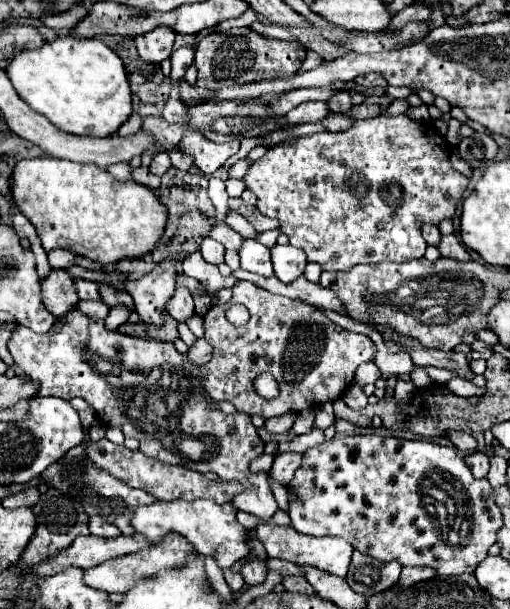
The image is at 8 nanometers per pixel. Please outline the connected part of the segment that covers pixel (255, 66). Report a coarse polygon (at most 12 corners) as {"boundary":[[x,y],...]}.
{"boundary":[[252,29],[196,45],[196,85],[208,91],[294,75],[298,41]]}

